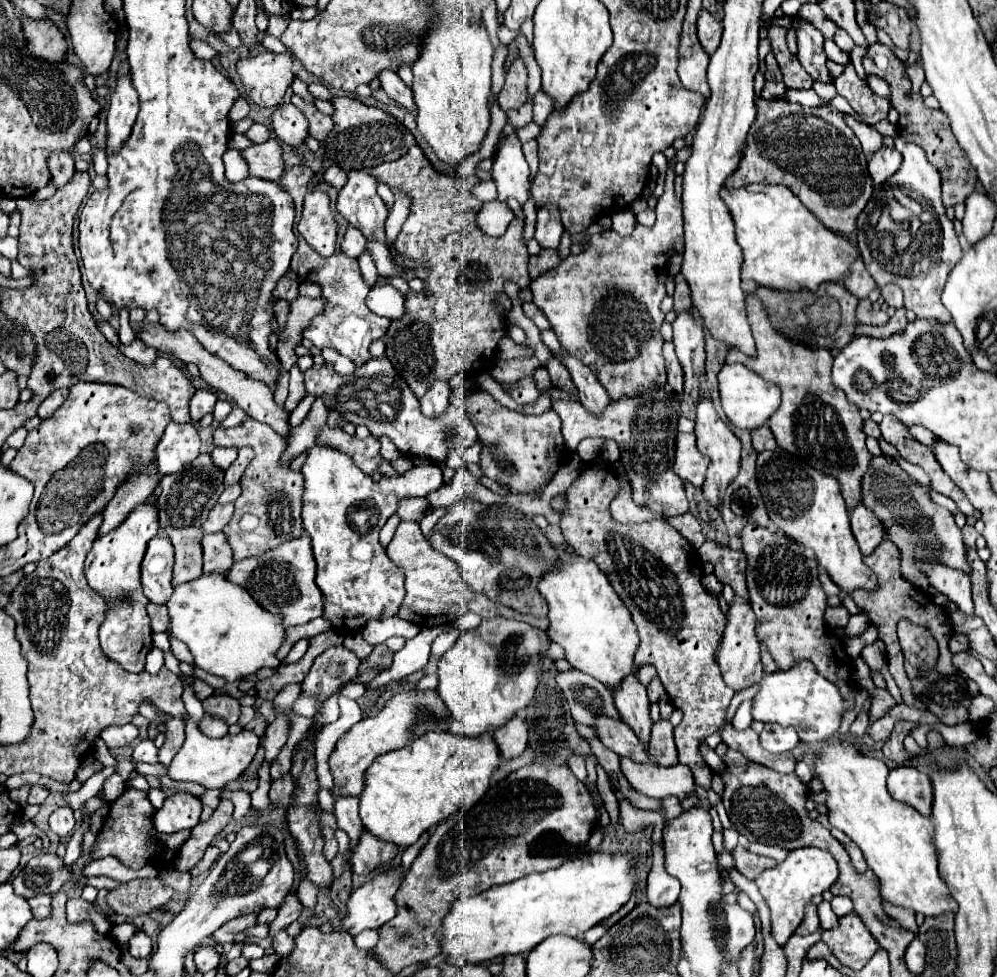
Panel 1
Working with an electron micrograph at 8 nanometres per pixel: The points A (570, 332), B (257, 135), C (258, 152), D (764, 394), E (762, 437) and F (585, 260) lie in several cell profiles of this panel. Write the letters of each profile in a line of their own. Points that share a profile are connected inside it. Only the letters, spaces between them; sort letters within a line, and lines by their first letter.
A F
B
C
D
E

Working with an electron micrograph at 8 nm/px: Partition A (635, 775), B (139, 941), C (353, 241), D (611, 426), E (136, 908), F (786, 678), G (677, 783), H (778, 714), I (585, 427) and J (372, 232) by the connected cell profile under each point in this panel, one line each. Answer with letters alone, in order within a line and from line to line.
A G
B
C
D I
E
F H
J

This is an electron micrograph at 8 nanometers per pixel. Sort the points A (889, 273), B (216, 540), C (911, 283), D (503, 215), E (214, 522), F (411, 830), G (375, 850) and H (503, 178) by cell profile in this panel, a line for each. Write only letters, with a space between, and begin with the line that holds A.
A C
B
D
E
F
G
H

